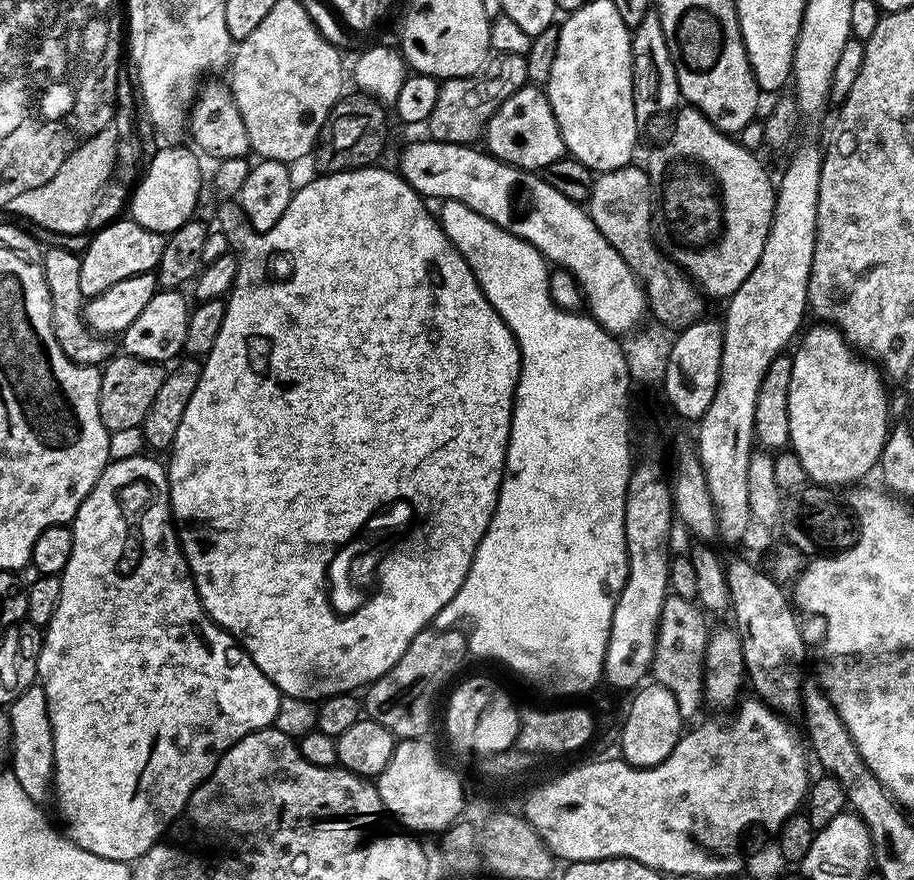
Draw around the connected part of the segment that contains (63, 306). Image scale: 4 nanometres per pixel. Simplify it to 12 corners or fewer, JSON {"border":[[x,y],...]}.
{"border":[[43,253],[52,329],[62,354],[103,366],[111,339],[84,321],[80,256]]}

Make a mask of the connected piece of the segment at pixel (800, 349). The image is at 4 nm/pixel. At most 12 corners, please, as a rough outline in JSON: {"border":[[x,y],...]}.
{"border":[[837,328],[791,353],[790,438],[812,484],[873,475],[885,377]]}

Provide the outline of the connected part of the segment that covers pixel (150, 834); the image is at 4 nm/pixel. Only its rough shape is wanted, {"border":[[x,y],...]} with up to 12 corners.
{"border":[[161,461],[70,525],[36,667],[63,831],[139,860],[282,693]]}

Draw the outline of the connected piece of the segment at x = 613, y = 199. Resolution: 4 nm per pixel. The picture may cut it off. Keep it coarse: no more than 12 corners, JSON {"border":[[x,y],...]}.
{"border":[[631,163],[593,179],[586,211],[634,270],[653,321],[689,328],[706,300],[661,252],[654,189]]}

